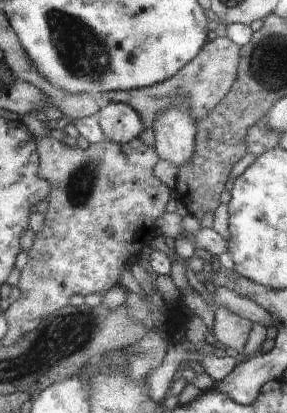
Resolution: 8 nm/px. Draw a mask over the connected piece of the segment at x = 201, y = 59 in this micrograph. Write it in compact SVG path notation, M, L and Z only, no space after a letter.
M214 35L211 42L207 42L202 52L189 65L186 65L177 76L158 85L137 90L139 92L137 98L111 98L111 102L127 102L127 104L134 106L135 110L142 114L143 120L147 123L147 128L154 131L155 124L159 122L159 116L165 114L167 110L171 110L173 106L183 104L183 102L189 104L191 116L195 122L201 122L203 118L210 116L219 102L223 102L223 98L227 96L227 92L233 86L233 81L238 72L239 58L240 46L231 42L227 37Z

